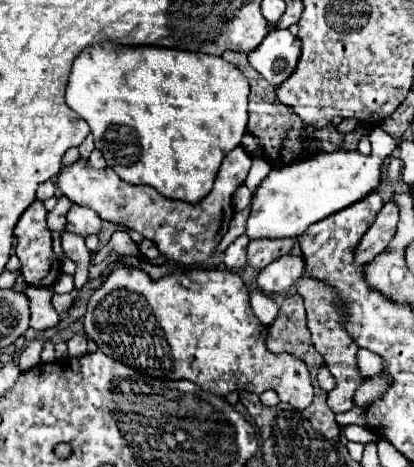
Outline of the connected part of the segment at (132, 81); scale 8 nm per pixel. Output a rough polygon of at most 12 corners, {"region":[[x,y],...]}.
{"region":[[102,41],[66,103],[124,181],[198,203],[248,123],[222,57]]}

